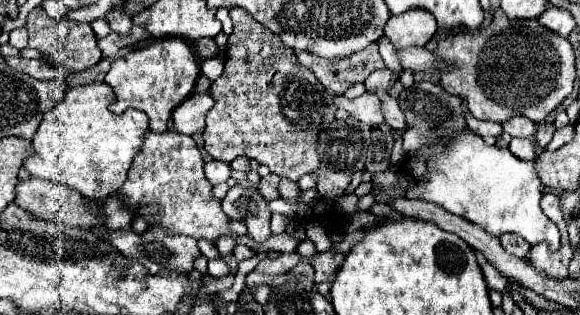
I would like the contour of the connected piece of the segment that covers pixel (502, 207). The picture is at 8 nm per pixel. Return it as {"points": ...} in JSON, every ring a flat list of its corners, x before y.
{"points":[[469,130,441,142,451,144,451,150,439,152,429,158,423,158,419,154,413,170,407,172,407,198,423,198,435,202,451,214,463,216,465,220,479,224,485,232,493,236,515,232,523,236,529,244,545,240,549,242,551,250,559,250,559,230,539,206,545,186,535,170,533,160,519,160,509,152,509,148,487,146,479,136]]}

